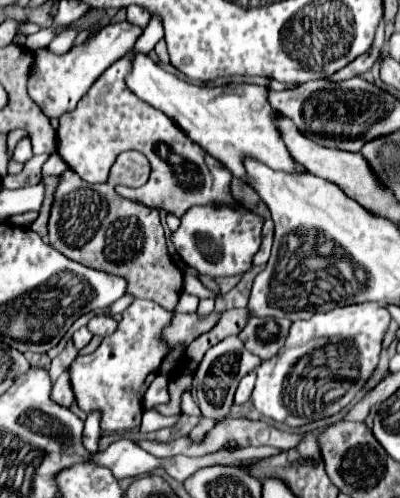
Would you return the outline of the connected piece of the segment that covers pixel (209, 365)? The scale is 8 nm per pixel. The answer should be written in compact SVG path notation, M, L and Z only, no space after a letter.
M237 335L225 337L221 343L217 343L215 347L211 347L203 361L197 367L197 373L193 377L193 389L191 389L191 397L193 401L199 405L203 417L213 419L215 423L221 423L229 417L231 413L231 405L233 405L233 395L237 391L237 385L241 381L241 377L247 371L253 371L257 365L261 363L261 359L253 353L249 353L243 347L243 341Z

